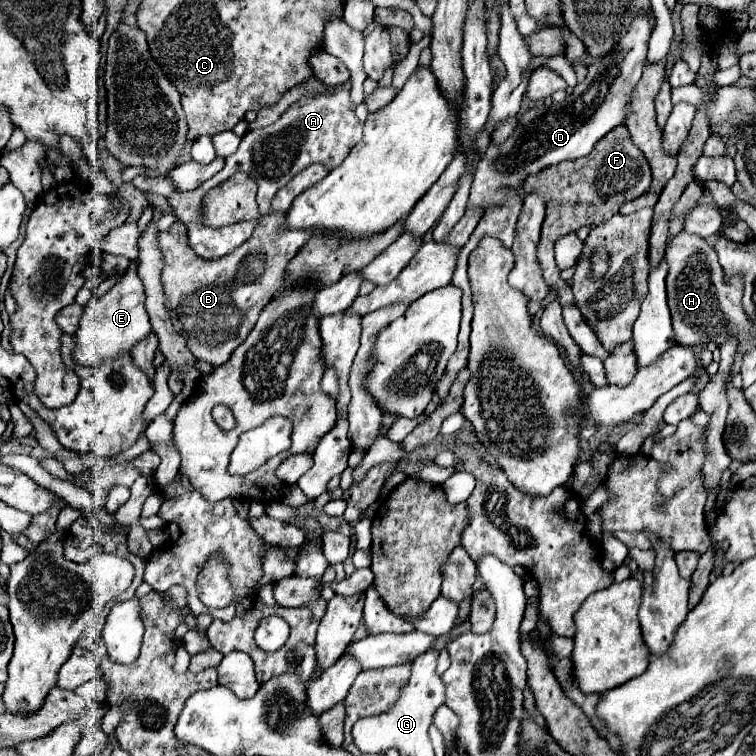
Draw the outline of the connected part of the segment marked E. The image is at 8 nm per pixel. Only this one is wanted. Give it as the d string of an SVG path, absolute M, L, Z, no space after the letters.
M131 261L123 278L105 296L89 300L81 320L81 328L75 332L77 348L73 356L79 364L101 366L105 360L117 358L121 352L129 352L131 346L143 340L149 332L151 324L145 310L143 284L137 276L135 262Z

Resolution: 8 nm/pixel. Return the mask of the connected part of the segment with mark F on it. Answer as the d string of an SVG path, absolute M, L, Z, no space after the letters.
M625 126L613 128L613 132L605 134L589 156L581 160L567 160L555 166L547 166L537 174L531 174L525 180L525 192L537 192L547 202L547 212L541 228L541 240L537 246L537 260L543 268L543 278L549 286L557 288L561 306L573 306L573 292L565 280L559 278L559 268L553 258L553 244L559 236L569 232L577 232L581 226L599 224L601 220L609 220L609 216L617 214L619 206L627 200L633 200L645 193L651 185L651 170L648 161L629 138Z

